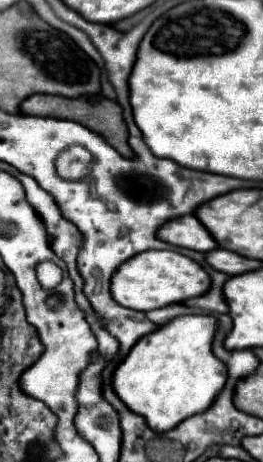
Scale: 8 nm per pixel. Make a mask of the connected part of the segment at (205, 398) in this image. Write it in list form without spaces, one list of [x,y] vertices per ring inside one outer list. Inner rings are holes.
[[[180,315],[136,341],[112,375],[112,387],[120,401],[142,415],[150,429],[164,433],[174,429],[184,417],[200,413],[212,405],[212,397],[220,393],[226,381],[222,361],[212,357],[212,333],[216,319],[210,315]]]

